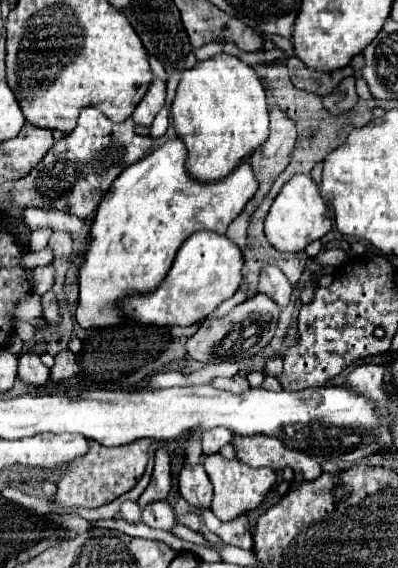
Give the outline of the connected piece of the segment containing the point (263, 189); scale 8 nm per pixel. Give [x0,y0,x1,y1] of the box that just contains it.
[251,106,297,206]

